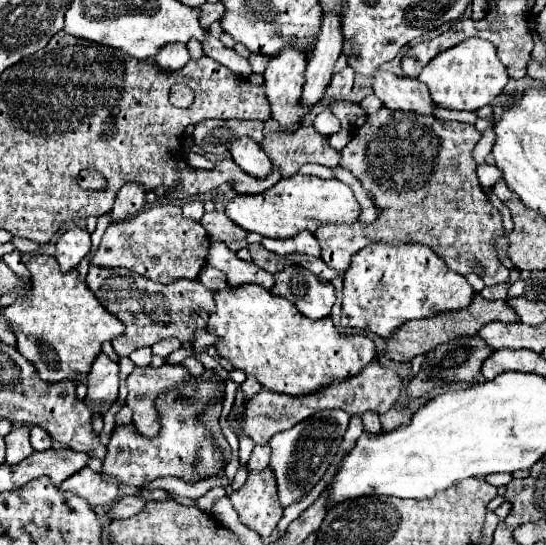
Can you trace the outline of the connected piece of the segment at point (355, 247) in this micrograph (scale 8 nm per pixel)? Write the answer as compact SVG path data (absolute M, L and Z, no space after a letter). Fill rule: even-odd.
M381 107L375 115L367 117L367 123L355 131L353 139L345 145L341 167L349 169L361 183L367 195L379 205L379 219L373 225L353 223L353 225L325 225L321 231L315 233L319 245L321 245L321 259L335 269L337 273L345 273L349 267L349 261L353 253L367 247L369 243L419 243L431 247L441 259L445 259L445 265L461 275L473 273L473 263L481 263L485 273L483 281L485 285L497 285L505 283L509 279L509 269L503 267L497 261L497 251L491 243L493 237L501 235L501 213L485 191L481 189L473 161L473 149L477 141L481 139L481 133L475 129L475 125L459 123L459 121L439 121L431 115L417 115L417 113L403 113L403 111L389 111L387 107Z

